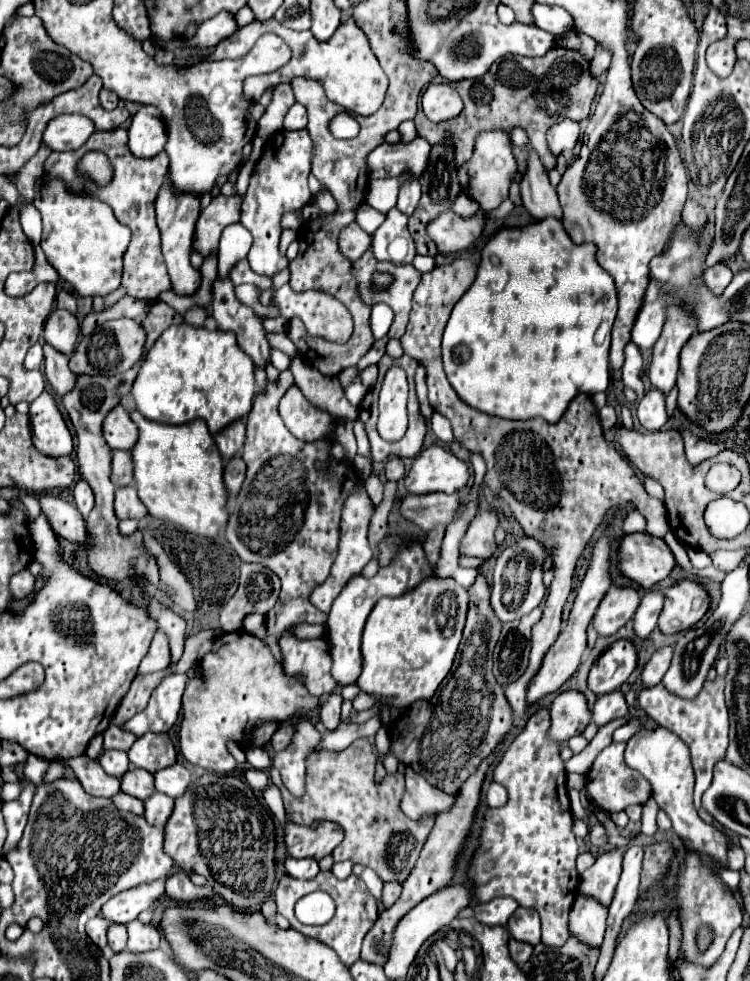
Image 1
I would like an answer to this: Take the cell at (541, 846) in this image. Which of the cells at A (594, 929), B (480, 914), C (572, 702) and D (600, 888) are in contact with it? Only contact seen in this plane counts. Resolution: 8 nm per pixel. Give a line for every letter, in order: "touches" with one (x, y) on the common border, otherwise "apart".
A: touches (568, 914)
B: touches (503, 896)
C: touches (548, 729)
D: touches (578, 883)

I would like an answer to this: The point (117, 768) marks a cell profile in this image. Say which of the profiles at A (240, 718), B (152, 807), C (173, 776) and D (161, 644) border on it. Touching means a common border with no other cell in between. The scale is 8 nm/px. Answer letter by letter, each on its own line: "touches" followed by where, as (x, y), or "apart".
A: apart
B: apart
C: apart
D: apart

